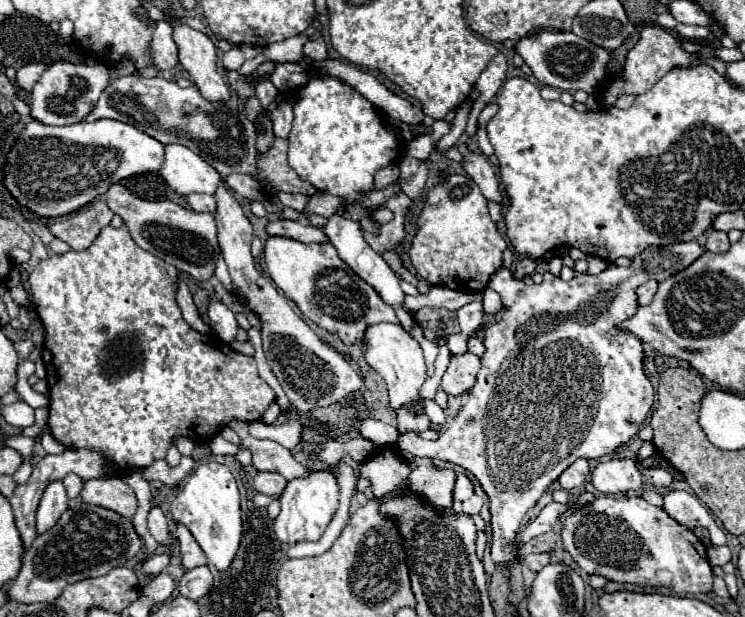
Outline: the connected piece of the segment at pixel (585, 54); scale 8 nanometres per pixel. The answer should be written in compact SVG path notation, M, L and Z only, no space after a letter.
M543 30L521 38L515 44L515 52L523 58L541 84L553 86L557 90L585 90L589 94L593 94L595 88L603 82L605 64L609 62L609 52L605 48L579 38L573 32L565 34L555 30Z

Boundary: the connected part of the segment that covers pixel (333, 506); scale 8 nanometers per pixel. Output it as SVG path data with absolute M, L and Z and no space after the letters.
M311 470L309 476L289 480L283 494L279 496L279 502L281 502L281 512L273 522L275 536L281 542L289 542L289 544L301 542L301 540L317 542L325 532L325 528L329 526L339 504L337 478L331 470Z

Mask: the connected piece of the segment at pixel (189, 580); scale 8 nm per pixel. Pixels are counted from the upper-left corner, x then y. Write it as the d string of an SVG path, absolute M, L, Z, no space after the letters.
M197 566L193 570L187 570L179 580L179 592L191 600L203 598L211 590L211 586L213 586L213 574L209 566Z

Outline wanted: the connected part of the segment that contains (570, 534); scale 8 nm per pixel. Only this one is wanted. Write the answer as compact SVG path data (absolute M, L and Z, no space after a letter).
M601 496L595 502L585 504L563 518L561 538L565 550L587 574L601 574L607 580L631 582L639 586L665 586L677 594L699 594L711 592L713 588L713 570L707 562L705 546L697 540L697 536L673 520L663 508L651 506L639 496L631 496L629 500Z

